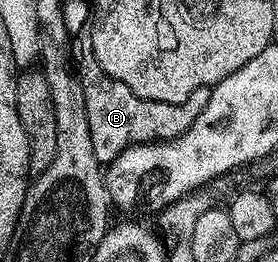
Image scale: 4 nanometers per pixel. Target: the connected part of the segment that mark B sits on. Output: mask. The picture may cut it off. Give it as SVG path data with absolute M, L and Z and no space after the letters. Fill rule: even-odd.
M81 36L75 42L75 62L79 67L79 77L83 84L83 104L87 104L87 128L91 132L91 148L95 148L95 156L102 164L114 162L132 146L147 146L154 142L172 142L199 120L203 108L207 108L210 87L195 88L183 104L163 104L155 100L143 100L127 88L127 84L119 84L99 64L93 55L91 40Z

